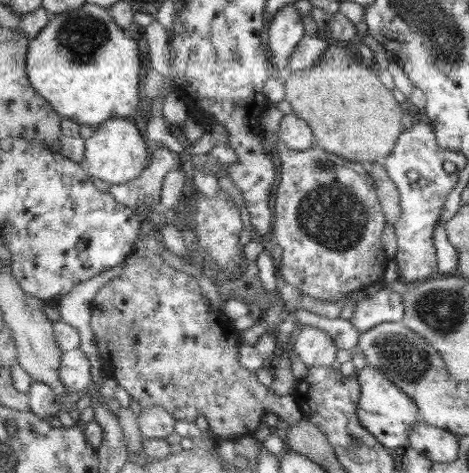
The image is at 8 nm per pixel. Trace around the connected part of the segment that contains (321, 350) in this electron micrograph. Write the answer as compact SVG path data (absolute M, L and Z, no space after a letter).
M300 326L289 352L307 368L313 365L330 366L335 359L337 347L327 333L310 326Z

